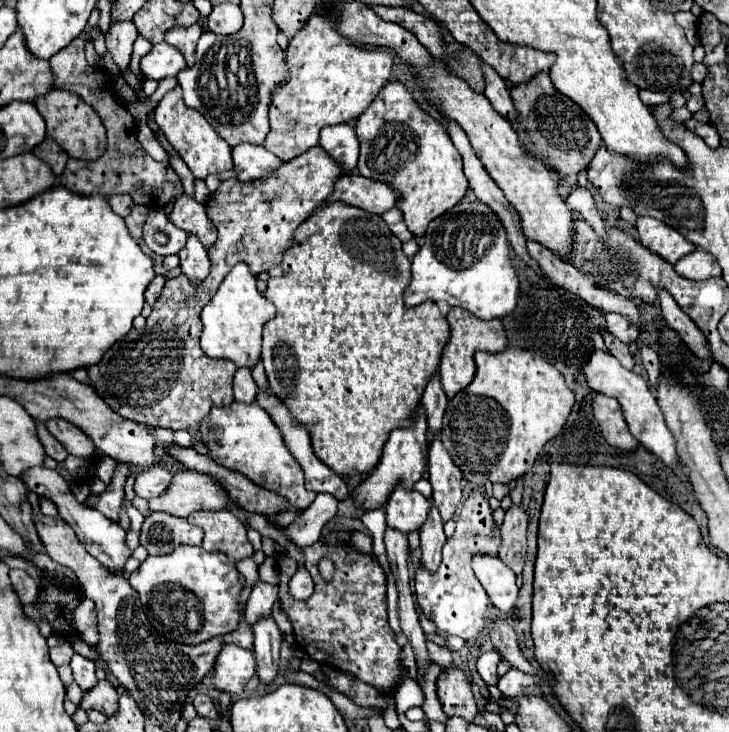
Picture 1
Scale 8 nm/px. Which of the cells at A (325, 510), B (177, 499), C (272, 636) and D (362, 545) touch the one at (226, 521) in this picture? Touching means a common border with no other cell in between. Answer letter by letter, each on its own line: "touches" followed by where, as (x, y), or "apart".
A: apart
B: touches (205, 509)
C: apart
D: apart

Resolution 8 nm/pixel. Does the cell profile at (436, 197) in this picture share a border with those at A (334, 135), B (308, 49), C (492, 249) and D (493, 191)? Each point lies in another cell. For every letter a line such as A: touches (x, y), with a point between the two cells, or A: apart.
A: touches (358, 143)
B: touches (372, 100)
C: touches (439, 215)
D: touches (461, 158)

